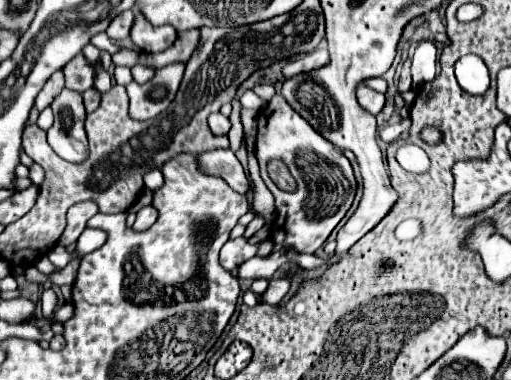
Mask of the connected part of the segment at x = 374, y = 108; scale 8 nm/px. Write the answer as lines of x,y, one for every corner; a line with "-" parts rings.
364,84
356,88
356,98
362,104
362,108
366,108
370,114
378,114
384,108
384,94
380,94

